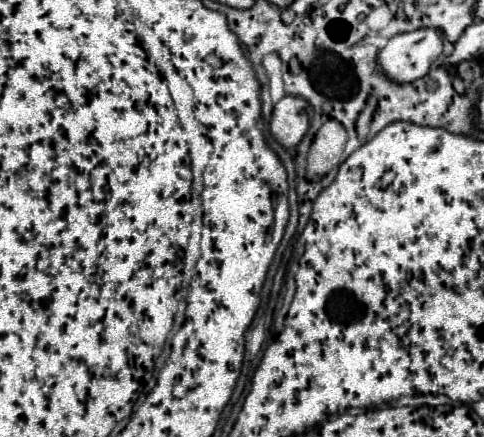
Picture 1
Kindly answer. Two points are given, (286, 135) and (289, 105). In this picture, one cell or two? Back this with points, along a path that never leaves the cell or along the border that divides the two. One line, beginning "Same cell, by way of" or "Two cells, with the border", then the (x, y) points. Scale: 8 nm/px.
Same cell, by way of (282, 119)

